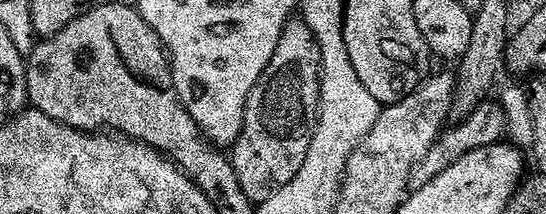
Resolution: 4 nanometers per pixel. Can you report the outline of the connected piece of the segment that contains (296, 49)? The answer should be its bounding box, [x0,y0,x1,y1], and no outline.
[228,19,320,195]

